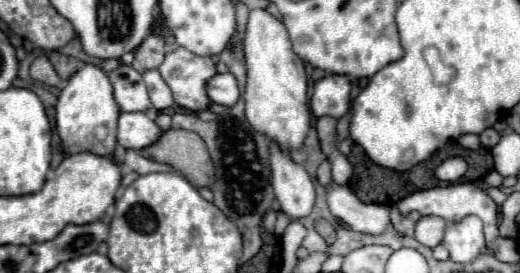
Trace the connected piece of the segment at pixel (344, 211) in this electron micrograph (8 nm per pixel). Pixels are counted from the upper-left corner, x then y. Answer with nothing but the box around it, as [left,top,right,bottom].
[327,185,391,235]

